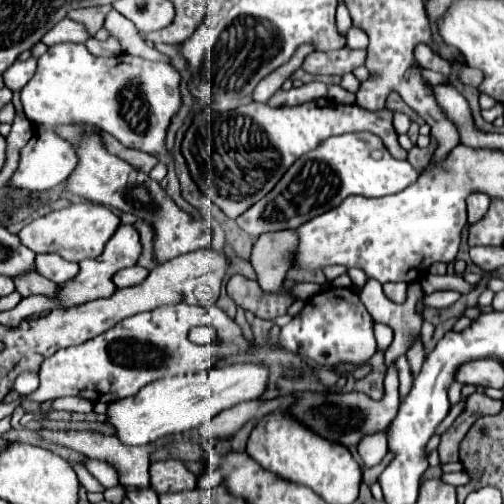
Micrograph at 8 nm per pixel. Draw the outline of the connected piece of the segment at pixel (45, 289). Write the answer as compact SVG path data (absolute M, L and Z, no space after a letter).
M29 273L29 275L23 275L19 279L15 279L15 289L23 295L23 297L29 297L29 295L47 295L47 297L57 297L59 293L59 285L41 277L39 273Z

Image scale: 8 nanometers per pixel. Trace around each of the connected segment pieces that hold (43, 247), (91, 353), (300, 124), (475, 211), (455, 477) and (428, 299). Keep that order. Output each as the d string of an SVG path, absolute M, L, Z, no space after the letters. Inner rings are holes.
M77 203L59 211L51 211L45 217L27 223L19 231L19 239L21 243L25 243L25 247L29 247L35 253L57 253L65 261L79 263L83 259L95 259L97 255L101 255L105 243L113 237L119 223L119 217L105 205Z
M165 305L153 311L131 315L111 327L107 333L97 335L97 339L61 349L51 359L45 359L39 371L41 385L25 399L41 404L49 399L75 395L91 401L113 403L135 395L143 385L155 379L211 369L217 359L223 359L235 351L245 351L247 345L249 343L243 339L241 329L235 325L235 321L229 319L217 305ZM195 325L213 325L215 329L219 329L219 337L225 341L223 347L193 345L187 339L187 333Z
M315 101L279 109L267 103L249 103L227 113L211 111L207 119L199 117L187 129L181 151L197 187L231 219L269 193L305 151L313 151L329 137L355 131L377 133L395 159L407 159L407 151L399 145L393 131L393 113L387 109L367 111L359 105L315 107Z
M471 193L467 197L467 211L469 211L469 223L475 223L479 221L485 213L487 213L487 207L489 207L489 197L485 193Z
M459 471L443 473L443 477L441 477L441 479L445 479L445 483L451 483L451 485L459 487L461 485L465 485L467 481L470 481L470 477L471 475L469 475L469 471Z
M455 290L437 291L430 295L425 295L422 300L423 306L437 307L437 309L448 307L459 299L461 294Z

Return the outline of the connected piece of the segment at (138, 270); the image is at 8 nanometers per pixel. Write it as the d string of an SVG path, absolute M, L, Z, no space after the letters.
M133 265L133 267L127 267L127 269L121 269L113 275L113 283L123 289L123 287L133 287L137 283L143 283L143 279L147 279L149 271L145 267L139 267L139 265Z

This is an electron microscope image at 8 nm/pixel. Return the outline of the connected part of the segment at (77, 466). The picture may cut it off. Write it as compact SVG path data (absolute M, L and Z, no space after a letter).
M71 463L71 467L73 467L73 471L77 473L79 483L81 483L87 491L103 491L103 485L101 485L95 477L91 477L89 471L87 471L81 463Z

